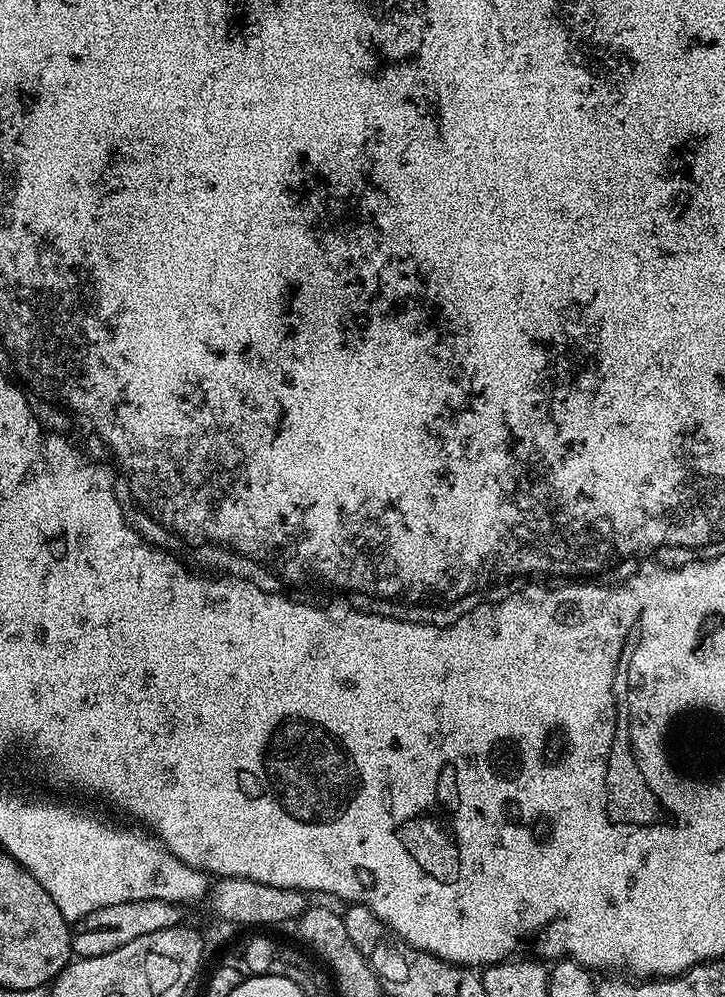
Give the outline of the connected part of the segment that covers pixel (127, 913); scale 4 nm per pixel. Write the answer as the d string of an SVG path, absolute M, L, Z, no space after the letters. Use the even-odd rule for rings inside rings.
M135 900L134 902L118 902L118 906L106 906L94 910L94 914L86 914L86 918L75 921L72 934L72 950L77 957L110 954L110 950L118 950L118 946L126 946L126 942L134 942L134 938L142 938L142 934L154 934L154 930L179 928L185 923L185 905L167 904L161 900Z

